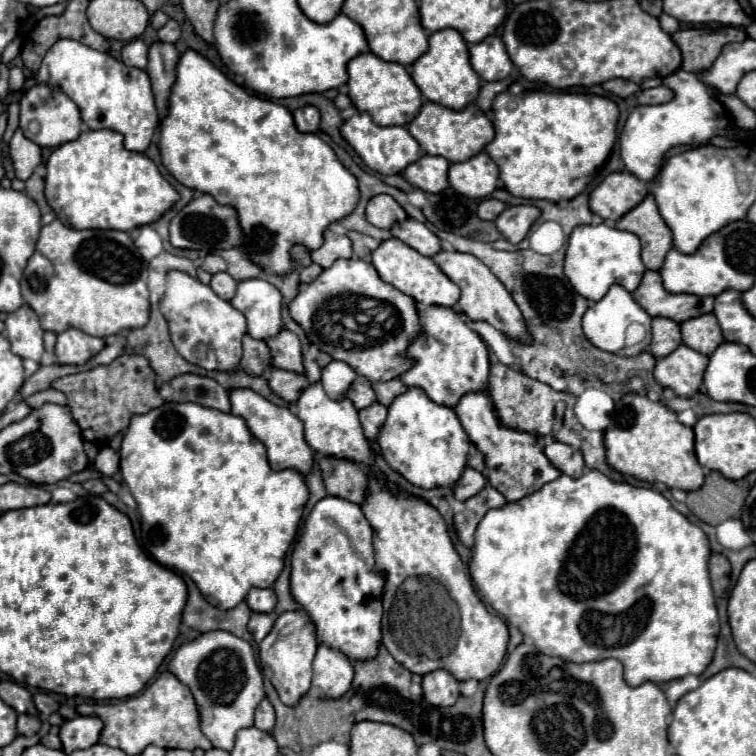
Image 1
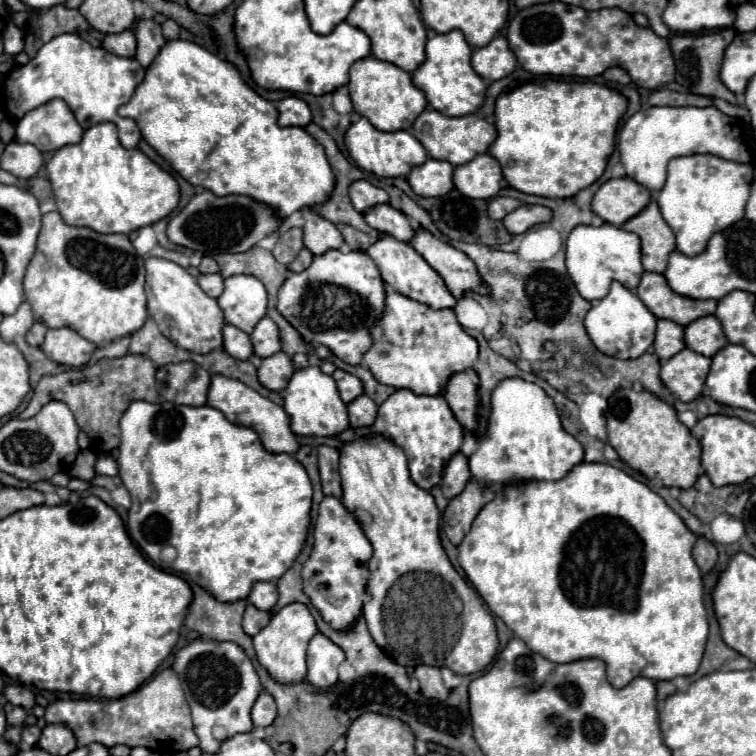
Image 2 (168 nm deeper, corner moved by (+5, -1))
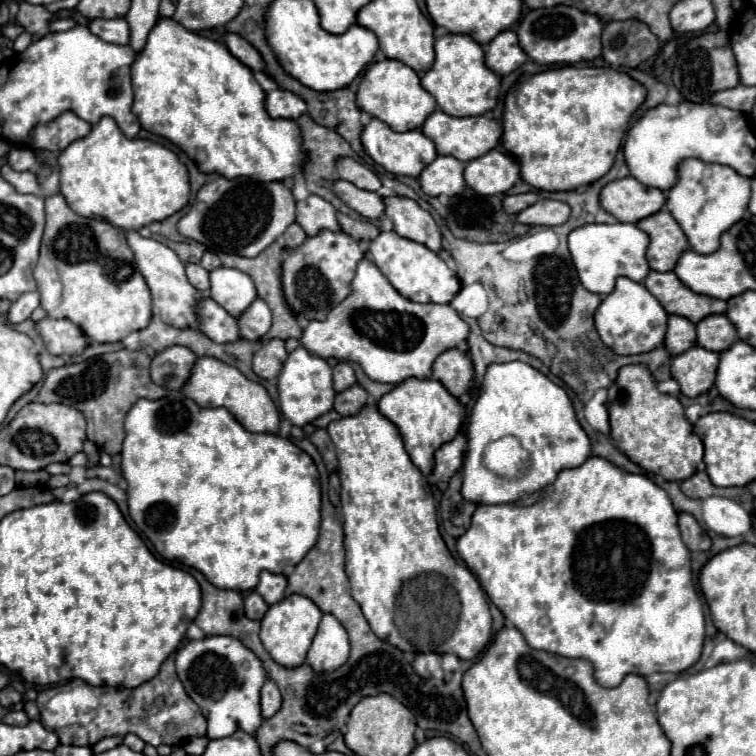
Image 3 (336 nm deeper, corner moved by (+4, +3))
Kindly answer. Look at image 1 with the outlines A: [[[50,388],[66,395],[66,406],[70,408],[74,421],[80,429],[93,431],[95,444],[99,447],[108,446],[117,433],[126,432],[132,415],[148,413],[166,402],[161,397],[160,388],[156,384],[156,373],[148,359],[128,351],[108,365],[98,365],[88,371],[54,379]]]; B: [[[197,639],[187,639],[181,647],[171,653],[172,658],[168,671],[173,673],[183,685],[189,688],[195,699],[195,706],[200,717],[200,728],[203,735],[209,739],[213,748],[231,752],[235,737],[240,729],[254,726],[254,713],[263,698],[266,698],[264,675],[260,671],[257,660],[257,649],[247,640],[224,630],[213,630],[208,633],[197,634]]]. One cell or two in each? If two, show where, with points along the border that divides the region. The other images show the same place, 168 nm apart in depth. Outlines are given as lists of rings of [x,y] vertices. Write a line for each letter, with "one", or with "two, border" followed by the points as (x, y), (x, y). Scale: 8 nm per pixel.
A: one
B: one

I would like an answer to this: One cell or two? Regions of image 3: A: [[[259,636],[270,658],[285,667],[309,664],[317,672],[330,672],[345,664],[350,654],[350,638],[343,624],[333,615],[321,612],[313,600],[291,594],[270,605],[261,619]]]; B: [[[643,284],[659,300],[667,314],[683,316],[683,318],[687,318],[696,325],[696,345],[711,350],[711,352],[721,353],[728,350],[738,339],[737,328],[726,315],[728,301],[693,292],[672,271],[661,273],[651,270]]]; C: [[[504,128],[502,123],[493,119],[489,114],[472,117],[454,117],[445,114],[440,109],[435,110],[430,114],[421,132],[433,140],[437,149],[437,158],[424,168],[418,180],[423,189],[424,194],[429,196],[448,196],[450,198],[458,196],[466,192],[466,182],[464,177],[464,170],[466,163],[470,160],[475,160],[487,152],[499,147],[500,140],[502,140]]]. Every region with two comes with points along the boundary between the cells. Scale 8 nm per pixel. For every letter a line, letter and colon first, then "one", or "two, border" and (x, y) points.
A: two, border (323, 612), (312, 641), (306, 651), (306, 662)
B: two, border (725, 314), (713, 313), (703, 317), (695, 324)
C: two, border (438, 155), (452, 155), (465, 163)

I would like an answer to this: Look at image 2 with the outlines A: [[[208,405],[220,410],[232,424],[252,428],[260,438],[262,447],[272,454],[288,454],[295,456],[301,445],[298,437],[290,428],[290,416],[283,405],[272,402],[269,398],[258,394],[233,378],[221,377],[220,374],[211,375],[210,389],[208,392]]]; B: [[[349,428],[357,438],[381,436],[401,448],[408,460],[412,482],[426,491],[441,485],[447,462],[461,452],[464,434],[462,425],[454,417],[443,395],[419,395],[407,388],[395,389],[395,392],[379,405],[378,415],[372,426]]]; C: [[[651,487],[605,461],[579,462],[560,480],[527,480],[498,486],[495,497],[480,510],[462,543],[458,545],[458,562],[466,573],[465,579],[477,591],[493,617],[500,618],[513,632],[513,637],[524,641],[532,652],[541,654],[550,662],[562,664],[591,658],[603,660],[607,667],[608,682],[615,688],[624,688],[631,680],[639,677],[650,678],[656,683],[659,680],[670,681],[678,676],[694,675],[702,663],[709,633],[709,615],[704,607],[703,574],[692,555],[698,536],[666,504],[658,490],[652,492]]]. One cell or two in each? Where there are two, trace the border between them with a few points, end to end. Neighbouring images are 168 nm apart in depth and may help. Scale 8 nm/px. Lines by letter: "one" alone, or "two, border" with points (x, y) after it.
A: one
B: one
C: one

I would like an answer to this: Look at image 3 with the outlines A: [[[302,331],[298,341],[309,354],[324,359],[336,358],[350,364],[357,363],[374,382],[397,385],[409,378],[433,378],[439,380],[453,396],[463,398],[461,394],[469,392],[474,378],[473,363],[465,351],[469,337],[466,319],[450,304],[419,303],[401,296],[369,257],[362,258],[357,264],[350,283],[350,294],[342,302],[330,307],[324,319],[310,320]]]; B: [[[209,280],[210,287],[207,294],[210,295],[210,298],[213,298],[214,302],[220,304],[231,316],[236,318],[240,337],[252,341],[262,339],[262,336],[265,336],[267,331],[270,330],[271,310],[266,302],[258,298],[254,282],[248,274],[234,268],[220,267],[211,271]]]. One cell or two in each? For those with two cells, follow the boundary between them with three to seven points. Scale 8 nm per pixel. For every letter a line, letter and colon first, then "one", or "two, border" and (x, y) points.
A: two, border (464, 350), (457, 347), (442, 350), (432, 361), (430, 377)
B: two, border (257, 297), (247, 307), (236, 318)

